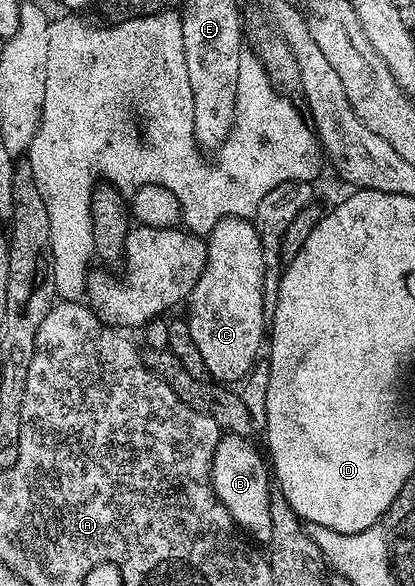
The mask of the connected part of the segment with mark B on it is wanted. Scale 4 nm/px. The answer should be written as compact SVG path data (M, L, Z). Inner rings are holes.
M225 433L221 435L212 459L212 485L216 497L230 510L236 524L245 532L252 532L257 543L272 541L273 523L270 519L269 498L272 493L272 478L263 456L247 437Z

